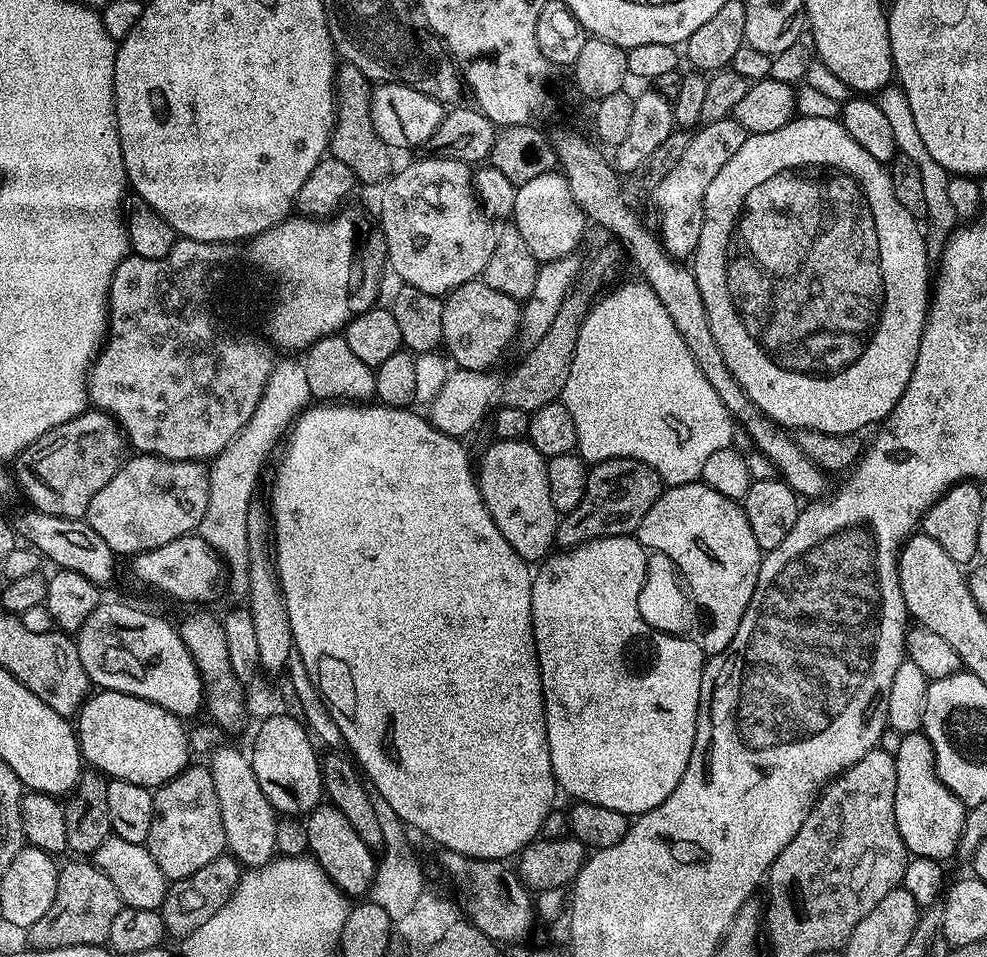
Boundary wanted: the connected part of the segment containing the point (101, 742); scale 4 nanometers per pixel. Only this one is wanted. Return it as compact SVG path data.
M100 690L95 694L89 695L81 705L78 719L74 724L76 735L80 741L80 755L87 763L88 760L92 763L89 765L95 771L114 780L134 782L143 788L155 790L161 784L173 780L178 773L189 767L189 733L180 725L183 724L181 717L167 712L162 706L130 694L107 690Z

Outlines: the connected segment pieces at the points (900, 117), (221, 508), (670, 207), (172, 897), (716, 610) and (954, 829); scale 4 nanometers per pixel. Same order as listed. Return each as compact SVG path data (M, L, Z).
M899 86L881 88L878 103L890 122L890 130L894 130L896 147L906 158L914 158L918 170L922 170L922 190L926 194L926 227L923 229L924 245L928 251L929 261L939 261L940 255L948 244L949 238L958 227L958 217L954 214L954 206L950 206L950 190L948 181L950 173L934 160L930 150L926 150L926 142L922 142L918 134L918 125L914 122L914 113L910 111L910 102L906 102L906 94Z
M294 358L278 360L272 369L270 378L263 388L258 405L239 434L223 448L219 455L213 457L209 465L208 481L210 498L207 510L203 514L198 534L224 560L229 570L229 579L240 586L247 585L249 566L249 532L248 512L252 507L254 494L262 468L275 448L280 436L289 431L295 419L309 405L312 395L306 383L305 368Z
M727 118L713 122L699 129L700 133L693 135L688 147L683 151L674 168L666 178L658 183L654 193L656 208L660 211L660 228L658 236L664 246L664 251L677 261L684 262L695 257L698 238L702 238L702 222L704 221L704 199L710 182L714 182L718 170L744 148L745 140L750 133L742 127L735 118Z
M225 854L214 858L214 862L202 866L202 870L190 874L190 878L171 881L168 885L168 893L165 894L158 909L160 917L164 920L165 933L169 937L183 938L194 934L198 926L210 922L210 918L214 918L214 914L218 914L218 910L226 906L230 894L234 894L240 881L241 871L242 865L236 857Z
M702 482L668 486L661 492L654 506L646 510L646 518L642 518L634 535L649 553L661 552L670 558L679 579L686 585L691 599L703 611L704 608L708 611L712 625L705 630L704 640L702 639L705 657L711 658L726 650L734 634L738 634L738 622L742 622L742 614L746 614L746 606L754 594L762 559L758 542L754 542L754 530L750 530L750 522L746 518L743 507L737 501L718 494L718 490Z
M923 731L905 732L894 754L898 782L894 786L894 818L905 848L913 857L948 862L960 848L966 806L936 772L936 755Z

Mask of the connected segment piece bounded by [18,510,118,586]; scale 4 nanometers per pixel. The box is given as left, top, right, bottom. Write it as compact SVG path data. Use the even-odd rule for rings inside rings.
M28 510L28 513L18 523L19 531L22 533L29 545L41 557L49 556L56 563L57 569L65 568L71 572L82 574L82 578L90 578L97 586L105 586L116 576L117 553L106 546L102 534L88 525L87 519L71 520L61 516L51 516L45 512ZM44 555L44 556L43 556Z

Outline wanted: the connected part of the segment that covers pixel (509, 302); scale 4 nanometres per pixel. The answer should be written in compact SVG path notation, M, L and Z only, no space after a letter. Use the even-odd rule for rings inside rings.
M480 278L458 286L453 292L447 293L443 301L443 347L448 348L447 355L451 363L457 369L465 368L475 372L491 369L492 363L507 350L508 343L517 339L521 305L514 298L494 290Z

